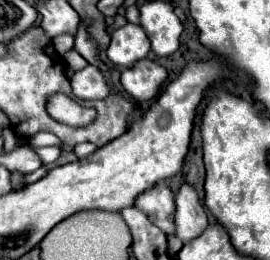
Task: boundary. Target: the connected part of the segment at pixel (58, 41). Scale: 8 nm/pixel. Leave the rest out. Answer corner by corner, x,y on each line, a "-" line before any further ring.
58,35
54,39
54,49
56,49
58,55
64,55
66,51
70,51
72,45
74,45
74,37
72,35

